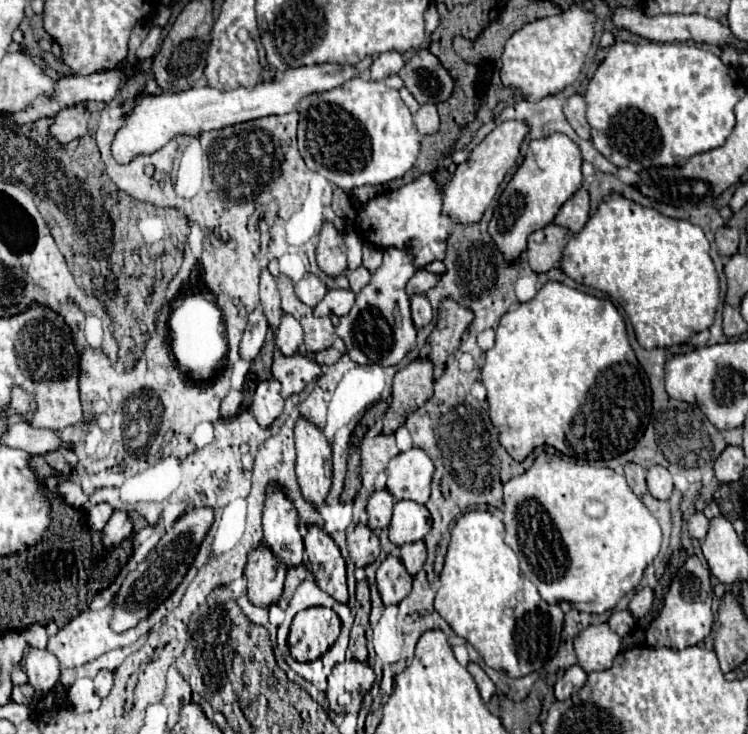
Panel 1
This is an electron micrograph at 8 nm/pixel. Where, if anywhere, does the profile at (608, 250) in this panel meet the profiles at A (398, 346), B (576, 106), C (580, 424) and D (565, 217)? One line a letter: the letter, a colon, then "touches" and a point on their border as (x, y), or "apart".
A: apart
B: apart
C: touches (614, 301)
D: touches (583, 226)

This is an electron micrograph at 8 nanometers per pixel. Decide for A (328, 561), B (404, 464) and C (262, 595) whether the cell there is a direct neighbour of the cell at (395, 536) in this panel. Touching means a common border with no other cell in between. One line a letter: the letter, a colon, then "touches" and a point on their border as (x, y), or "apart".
A: apart
B: touches (411, 500)
C: apart

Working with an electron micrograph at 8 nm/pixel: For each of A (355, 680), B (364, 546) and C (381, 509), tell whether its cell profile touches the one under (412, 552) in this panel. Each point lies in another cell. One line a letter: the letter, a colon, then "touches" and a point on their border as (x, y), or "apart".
A: apart
B: apart
C: apart

